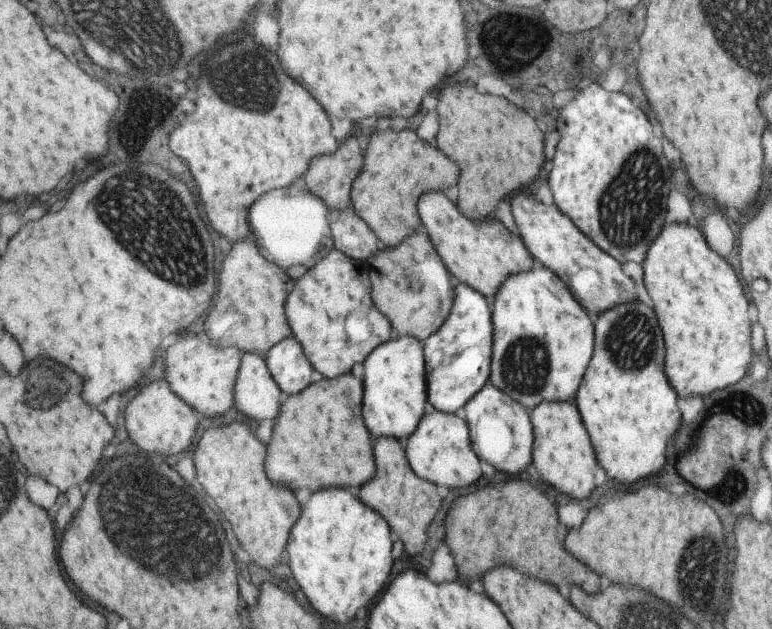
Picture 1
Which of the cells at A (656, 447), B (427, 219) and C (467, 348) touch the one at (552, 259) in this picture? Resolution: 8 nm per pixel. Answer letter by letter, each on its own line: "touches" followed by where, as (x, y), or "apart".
A: touches (613, 307)
B: touches (526, 248)
C: apart

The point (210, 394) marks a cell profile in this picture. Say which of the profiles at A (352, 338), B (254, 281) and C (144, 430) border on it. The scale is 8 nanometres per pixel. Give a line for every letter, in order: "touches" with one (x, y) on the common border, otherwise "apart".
A: apart
B: touches (222, 347)
C: touches (180, 396)

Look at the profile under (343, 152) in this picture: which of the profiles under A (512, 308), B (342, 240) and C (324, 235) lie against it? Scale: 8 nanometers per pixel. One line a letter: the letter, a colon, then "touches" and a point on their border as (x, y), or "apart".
A: apart
B: touches (340, 209)
C: touches (315, 193)

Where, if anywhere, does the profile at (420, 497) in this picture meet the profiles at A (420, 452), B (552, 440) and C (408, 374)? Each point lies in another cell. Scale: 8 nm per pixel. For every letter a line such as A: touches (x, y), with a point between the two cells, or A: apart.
A: touches (414, 469)
B: apart
C: touches (391, 437)

